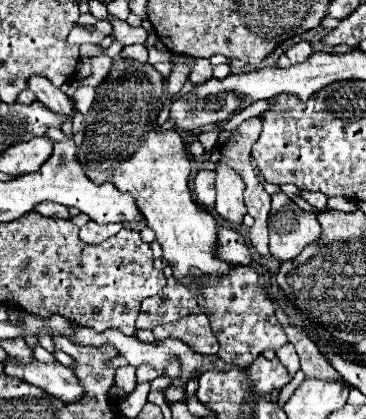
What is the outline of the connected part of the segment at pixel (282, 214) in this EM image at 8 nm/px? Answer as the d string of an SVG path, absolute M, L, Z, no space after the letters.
M285 193L271 197L269 251L275 259L289 261L319 237L321 225L315 213L299 209Z

